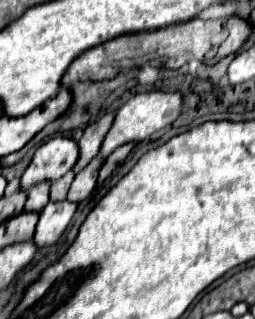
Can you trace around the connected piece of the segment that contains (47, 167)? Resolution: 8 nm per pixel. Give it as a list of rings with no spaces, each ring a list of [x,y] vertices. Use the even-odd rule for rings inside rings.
[[[64,136],[50,138],[36,150],[30,166],[22,176],[20,186],[26,190],[40,180],[54,182],[62,178],[68,170],[72,170],[76,160],[78,160],[78,144],[72,138]]]

